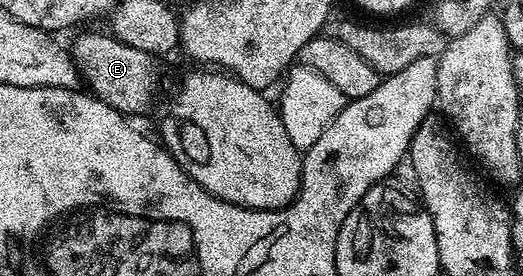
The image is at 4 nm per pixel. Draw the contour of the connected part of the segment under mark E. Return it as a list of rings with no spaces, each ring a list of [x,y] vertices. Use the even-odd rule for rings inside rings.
[[[107,31],[104,32],[84,32],[70,44],[73,62],[79,68],[79,75],[85,81],[88,79],[86,88],[91,95],[125,116],[136,118],[139,112],[147,110],[156,92],[161,61],[146,50],[138,50]]]

